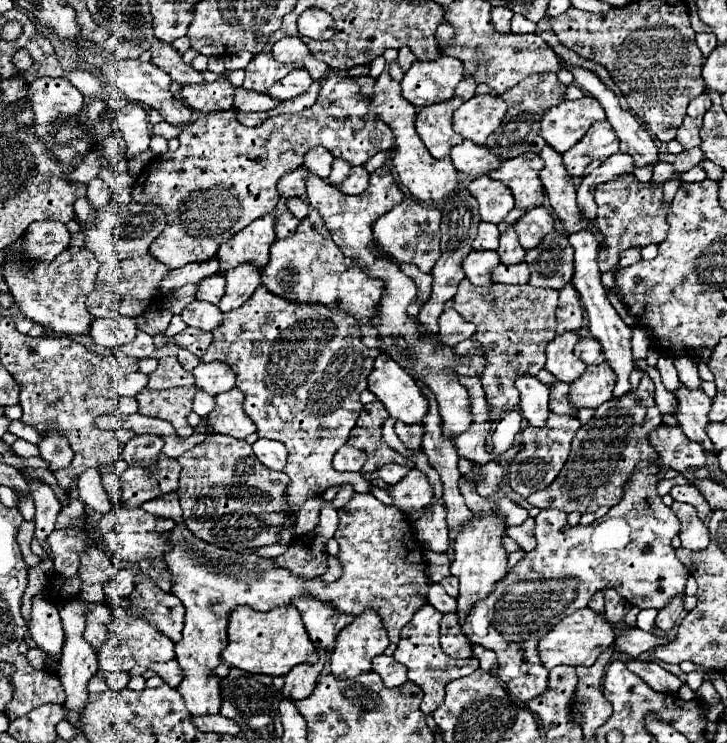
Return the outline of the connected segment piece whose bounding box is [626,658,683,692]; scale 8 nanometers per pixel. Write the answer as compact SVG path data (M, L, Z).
M638 658L629 659L626 666L657 692L679 692L679 688L683 686L683 682L675 674L663 670L657 662L647 662Z

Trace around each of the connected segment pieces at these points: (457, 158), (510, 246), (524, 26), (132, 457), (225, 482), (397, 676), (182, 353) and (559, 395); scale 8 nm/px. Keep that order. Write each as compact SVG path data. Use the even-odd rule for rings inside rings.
M463 140L463 144L453 146L451 160L459 172L469 176L491 174L501 164L501 160L487 146L479 146L471 140Z
M509 224L509 228L499 236L499 248L497 248L503 264L517 264L525 258L525 248L517 244L517 230L515 224Z
M513 14L513 18L511 18L511 32L517 32L517 34L535 32L535 24L529 22L529 18L525 18L523 14Z
M143 434L143 436L135 436L125 444L123 458L129 466L151 468L157 464L157 456L161 454L161 450L163 450L161 438L157 438L155 434Z
M209 434L201 446L193 446L185 454L177 458L181 466L181 478L179 478L179 500L183 508L183 518L187 528L201 540L209 538L209 530L213 530L213 518L209 518L209 502L221 494L221 490L229 490L229 486L241 486L241 482L261 482L261 490L269 494L269 498L285 498L285 490L289 488L289 476L283 472L273 472L261 462L257 462L257 456L253 454L251 446L245 440L221 436L221 434Z
M387 654L373 658L373 672L377 672L383 678L383 684L389 688L395 688L395 686L401 686L403 682L407 682L405 666Z
M179 350L179 364L183 366L183 368L195 368L197 364L199 364L201 360L193 354L193 352L189 352L189 350Z
M555 382L551 386L551 398L549 398L549 410L551 412L571 414L571 416L577 414L577 410L567 400L567 392L569 392L569 384L565 384L565 382Z

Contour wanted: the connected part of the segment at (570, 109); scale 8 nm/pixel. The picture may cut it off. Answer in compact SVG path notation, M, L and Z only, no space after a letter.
M583 96L581 100L565 100L545 112L541 134L549 146L563 154L577 144L597 120L605 120L605 112L595 98Z

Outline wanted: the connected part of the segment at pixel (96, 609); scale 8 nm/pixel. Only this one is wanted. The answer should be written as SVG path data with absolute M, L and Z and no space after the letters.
M87 604L85 638L91 642L91 646L95 650L99 650L101 642L105 640L107 620L109 620L109 608L107 608L107 604Z

